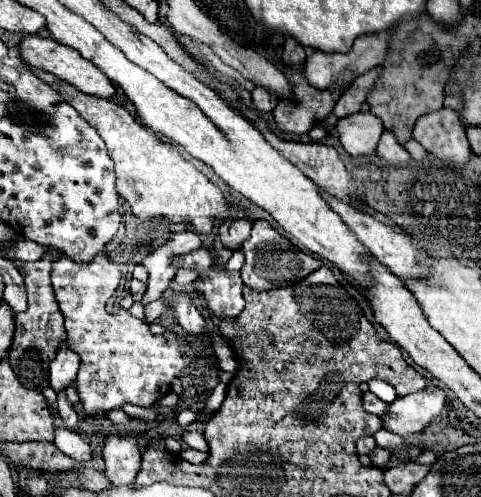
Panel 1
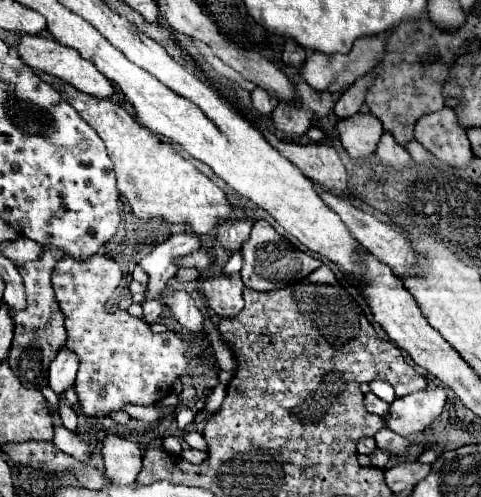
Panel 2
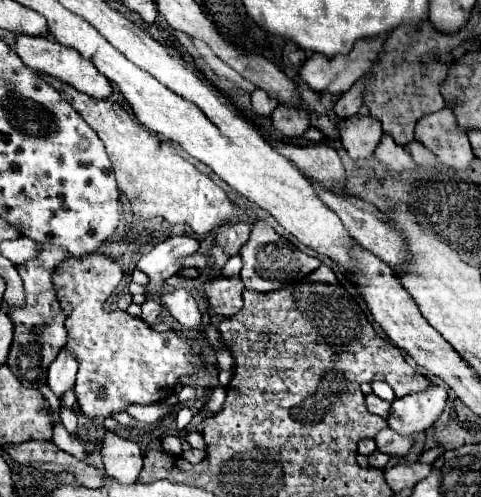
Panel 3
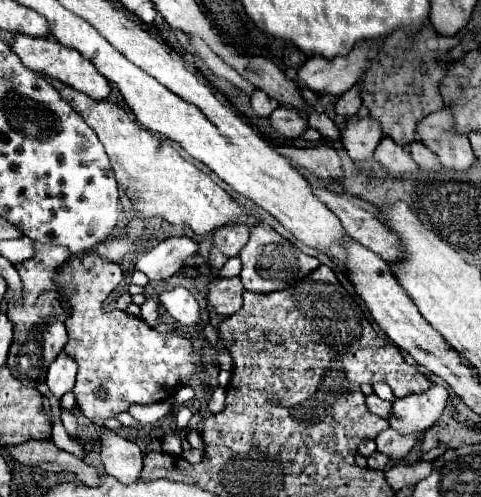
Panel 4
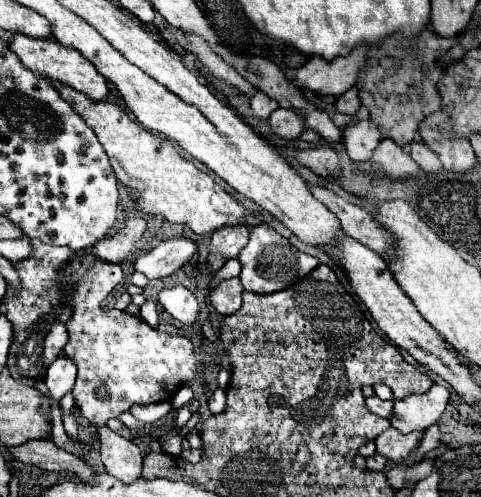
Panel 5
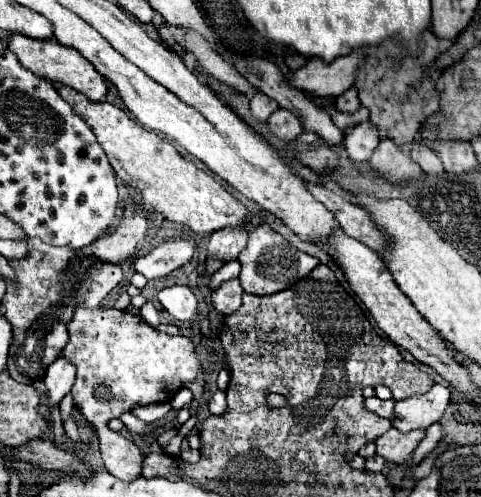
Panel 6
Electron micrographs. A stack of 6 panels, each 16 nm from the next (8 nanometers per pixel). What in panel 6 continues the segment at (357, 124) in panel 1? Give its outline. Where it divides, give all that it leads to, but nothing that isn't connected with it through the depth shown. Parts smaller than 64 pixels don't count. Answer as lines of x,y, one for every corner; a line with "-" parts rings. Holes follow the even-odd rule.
362,122
344,132
344,146
352,162
366,162
378,146
378,132
370,122

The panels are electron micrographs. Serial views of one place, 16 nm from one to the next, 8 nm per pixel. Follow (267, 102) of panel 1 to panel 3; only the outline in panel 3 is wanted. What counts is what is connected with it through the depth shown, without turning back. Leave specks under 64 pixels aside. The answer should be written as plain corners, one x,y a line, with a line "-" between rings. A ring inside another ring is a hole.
256,88
252,92
252,110
254,110
256,116
270,116
276,106
278,106
278,100
270,98
264,90

